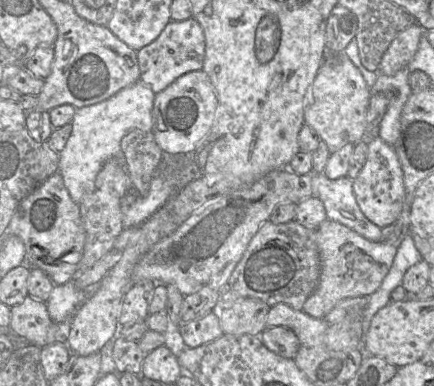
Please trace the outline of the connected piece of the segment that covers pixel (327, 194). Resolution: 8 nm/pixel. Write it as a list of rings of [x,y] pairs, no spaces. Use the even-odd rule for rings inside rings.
[[[312,173],[312,196],[323,202],[327,220],[348,227],[371,242],[381,241],[381,228],[369,221],[361,211],[350,178],[331,180],[324,173]]]

